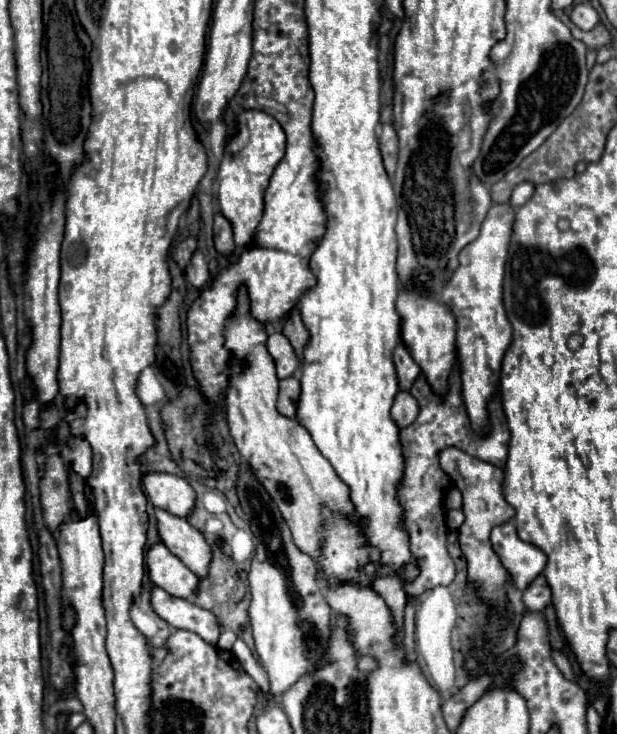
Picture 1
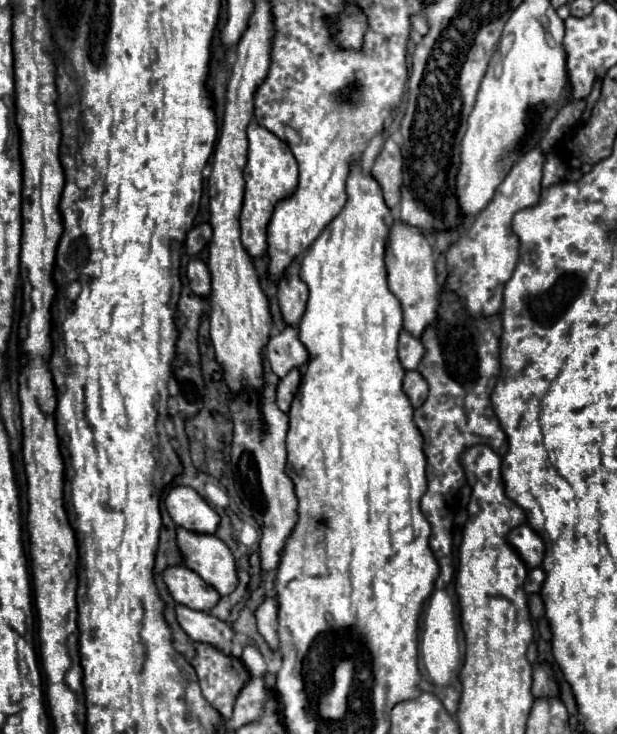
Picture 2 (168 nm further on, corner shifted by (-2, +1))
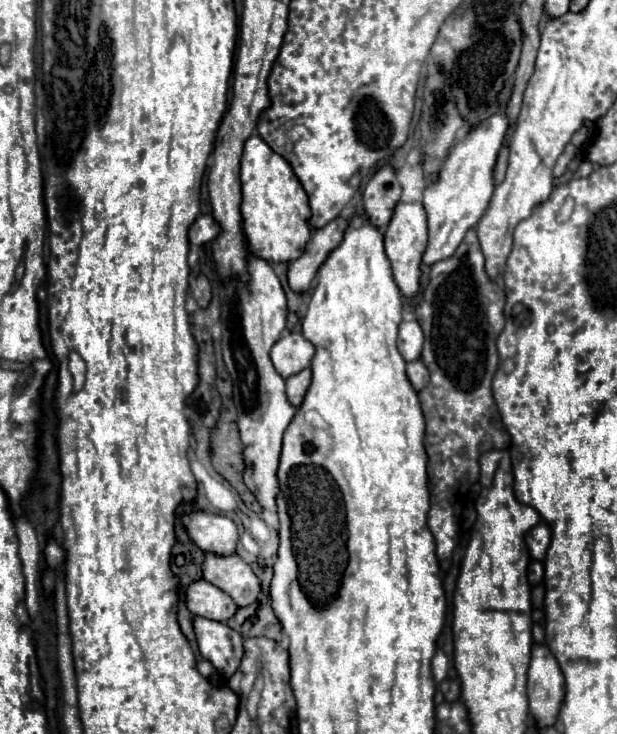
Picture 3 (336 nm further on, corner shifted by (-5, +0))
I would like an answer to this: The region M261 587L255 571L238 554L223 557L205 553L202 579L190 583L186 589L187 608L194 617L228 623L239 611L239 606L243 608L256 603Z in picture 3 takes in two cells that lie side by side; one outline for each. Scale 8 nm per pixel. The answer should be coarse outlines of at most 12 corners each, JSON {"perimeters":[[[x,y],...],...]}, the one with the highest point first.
{"perimeters":[[[205,553],[202,579],[241,608],[256,603],[259,577],[238,554]],[[204,579],[190,583],[194,617],[228,623],[239,611],[229,594]]]}

